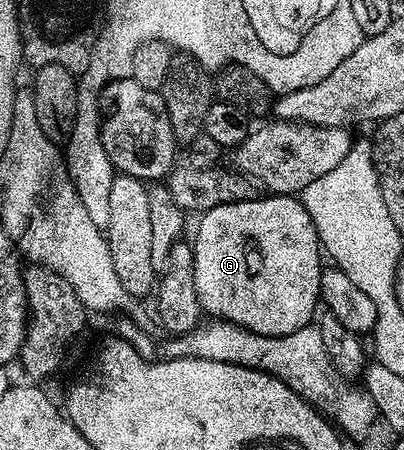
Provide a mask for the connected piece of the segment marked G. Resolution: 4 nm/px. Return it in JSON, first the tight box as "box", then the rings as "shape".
{"box":[191,194,323,336],"shape":[[[265,194],[255,200],[224,204],[207,210],[200,220],[191,247],[193,282],[202,313],[268,336],[295,334],[295,330],[314,323],[321,300],[323,249],[315,222],[296,195]]]}

